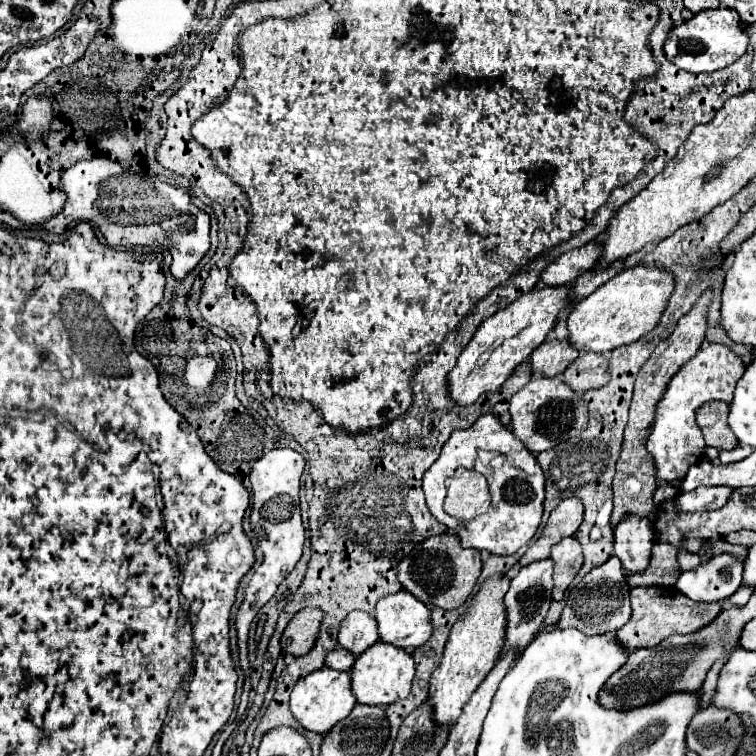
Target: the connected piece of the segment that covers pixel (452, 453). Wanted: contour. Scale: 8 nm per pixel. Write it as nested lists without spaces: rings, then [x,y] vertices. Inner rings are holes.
[[[481,415],[471,427],[457,429],[451,433],[449,441],[443,445],[439,459],[425,471],[423,493],[427,507],[433,517],[455,531],[463,547],[473,547],[479,551],[489,551],[495,555],[513,555],[517,549],[527,545],[537,533],[543,517],[543,499],[545,499],[545,475],[535,455],[513,435],[513,431],[503,425],[495,415]],[[485,445],[485,447],[484,447]],[[484,454],[491,461],[482,462]],[[457,467],[475,469],[487,475],[491,489],[491,507],[487,513],[475,517],[473,521],[459,521],[443,511],[445,499],[445,479],[455,473]]]

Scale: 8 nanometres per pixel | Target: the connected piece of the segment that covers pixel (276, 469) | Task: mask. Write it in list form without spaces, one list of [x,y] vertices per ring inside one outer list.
[[[273,449],[265,453],[259,461],[253,463],[249,473],[251,479],[251,527],[257,535],[259,549],[263,551],[263,563],[255,567],[253,579],[247,585],[245,601],[239,607],[237,615],[237,635],[239,635],[239,653],[241,665],[245,675],[249,675],[249,661],[247,661],[247,639],[251,621],[259,613],[259,609],[275,595],[279,583],[295,569],[297,561],[303,555],[305,543],[305,529],[301,523],[301,509],[299,509],[299,479],[305,469],[305,459],[301,453],[293,449]]]

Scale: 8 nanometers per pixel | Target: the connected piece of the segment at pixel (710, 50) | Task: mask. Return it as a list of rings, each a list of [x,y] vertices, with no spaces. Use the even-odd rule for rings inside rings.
[[[719,7],[719,9],[701,11],[693,15],[689,21],[671,29],[671,35],[667,37],[665,43],[665,53],[671,63],[675,63],[685,71],[711,73],[735,63],[747,51],[747,45],[749,45],[749,37],[741,25],[739,13],[733,9]]]

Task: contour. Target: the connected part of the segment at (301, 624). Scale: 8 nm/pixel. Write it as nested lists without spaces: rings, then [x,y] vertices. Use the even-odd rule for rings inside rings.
[[[307,607],[295,613],[283,633],[283,647],[285,647],[283,653],[293,657],[307,655],[317,641],[321,621],[323,621],[323,611],[315,607]]]

